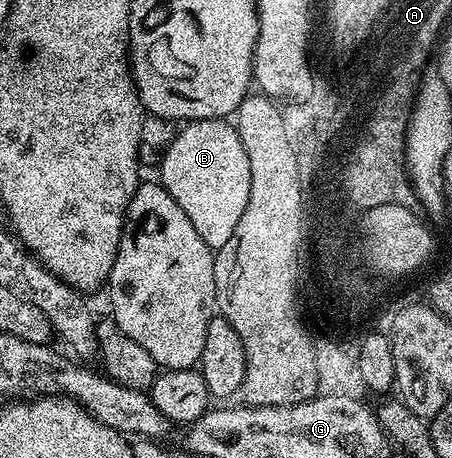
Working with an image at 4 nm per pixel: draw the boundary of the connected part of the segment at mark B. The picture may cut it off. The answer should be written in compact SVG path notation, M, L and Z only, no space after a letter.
M228 119L194 120L169 144L161 160L159 183L179 202L195 230L216 250L235 234L251 194L251 162L243 150L241 136Z

